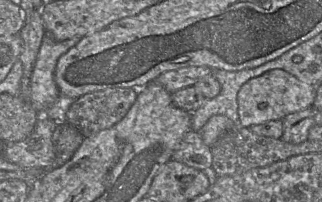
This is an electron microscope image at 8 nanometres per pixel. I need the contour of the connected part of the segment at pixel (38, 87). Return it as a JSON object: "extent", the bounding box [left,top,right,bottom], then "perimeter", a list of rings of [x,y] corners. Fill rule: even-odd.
{"extent":[29,31,82,114],"perimeter":[[[45,31],[31,76],[29,102],[40,114],[59,97],[54,73],[58,59],[75,46],[82,37],[56,41]]]}

